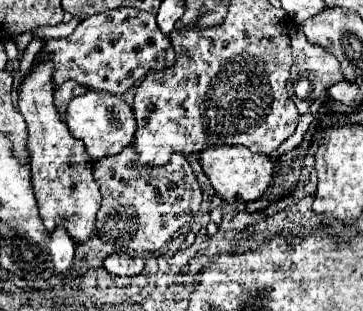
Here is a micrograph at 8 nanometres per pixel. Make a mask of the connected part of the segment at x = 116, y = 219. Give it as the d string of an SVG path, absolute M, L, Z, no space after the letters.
M134 144L126 146L120 154L108 156L94 162L94 180L100 184L102 192L102 204L96 214L96 234L102 242L112 242L120 250L140 250L140 252L156 252L166 242L172 240L172 236L200 210L202 192L198 188L196 176L190 168L190 164L174 154L168 164L160 168L140 168L136 164L136 148Z

